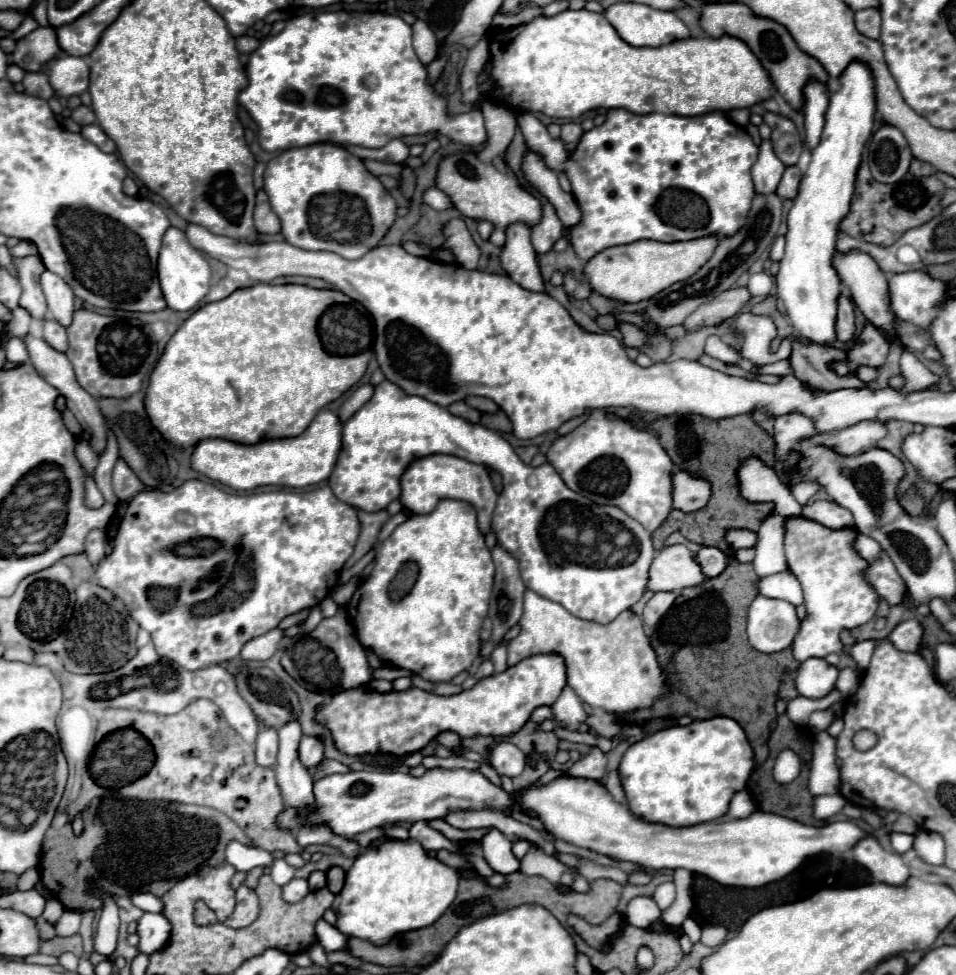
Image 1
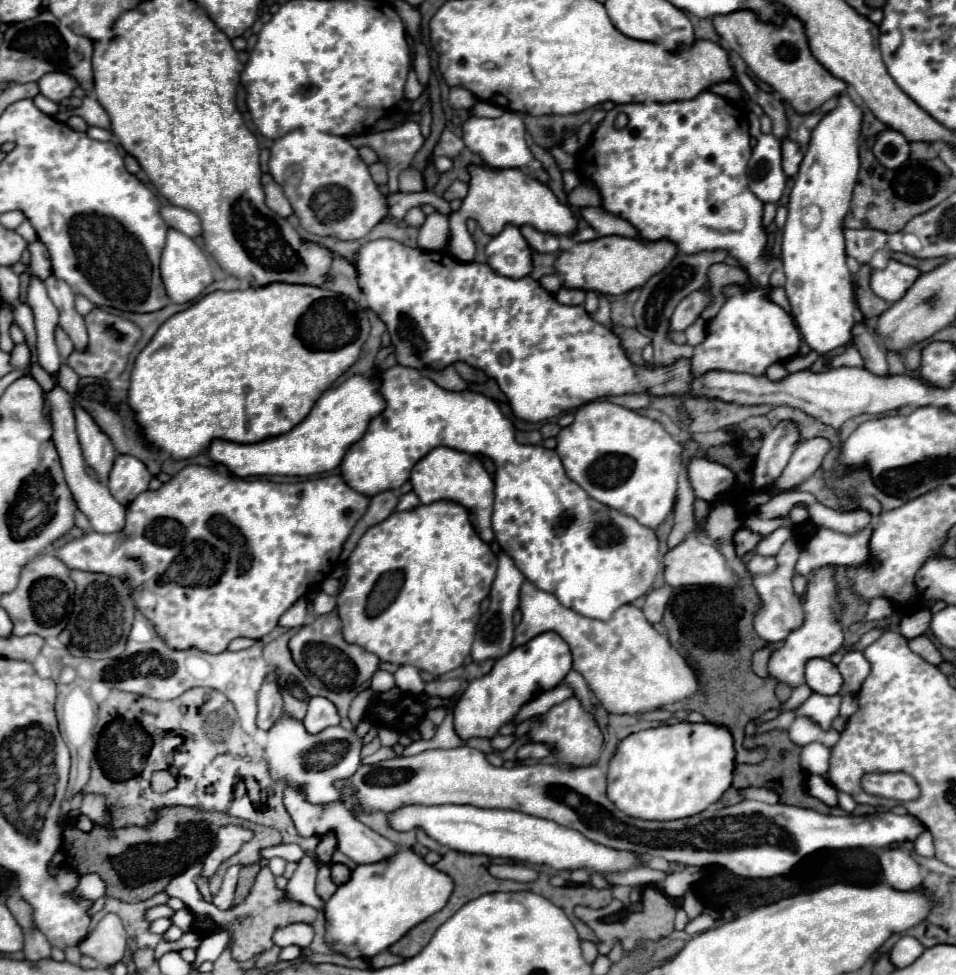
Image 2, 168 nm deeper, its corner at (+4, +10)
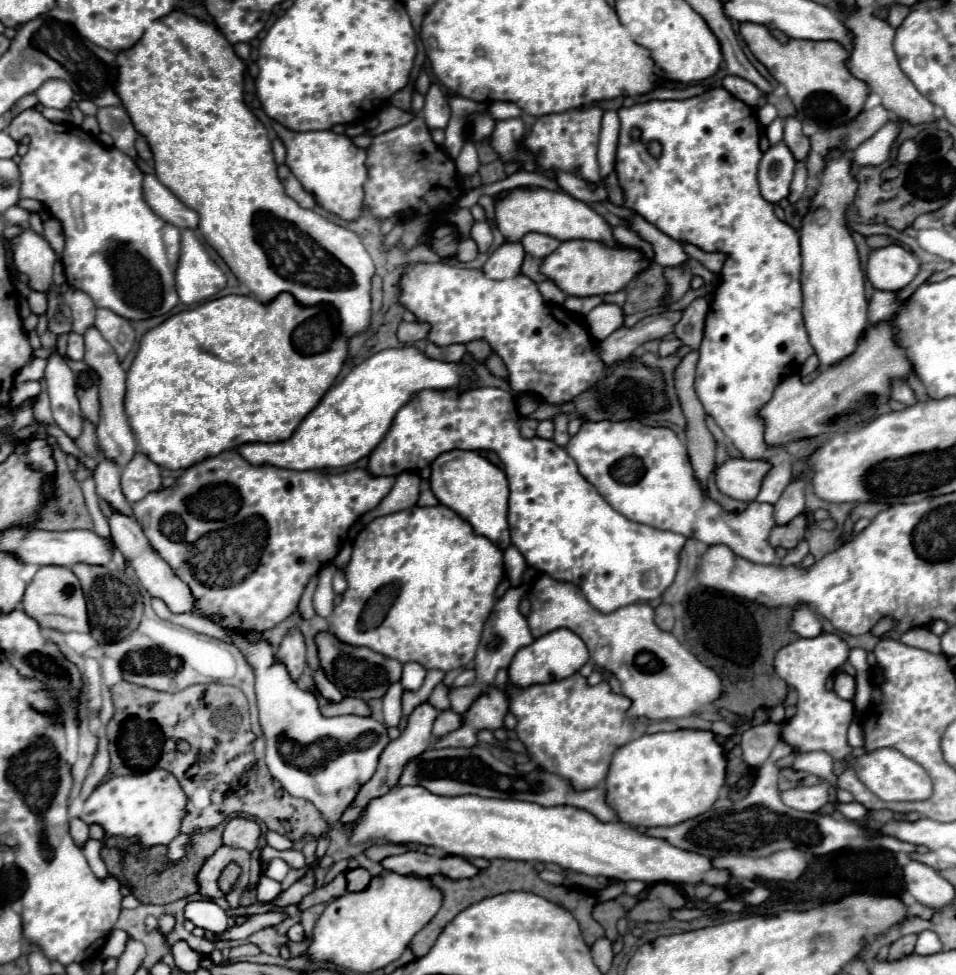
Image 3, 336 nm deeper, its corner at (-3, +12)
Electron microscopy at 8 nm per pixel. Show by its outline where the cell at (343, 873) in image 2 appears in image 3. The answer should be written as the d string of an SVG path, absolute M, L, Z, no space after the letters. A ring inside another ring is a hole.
M356 868L346 872L346 880L348 880L348 892L362 892L370 884L372 876L364 868Z

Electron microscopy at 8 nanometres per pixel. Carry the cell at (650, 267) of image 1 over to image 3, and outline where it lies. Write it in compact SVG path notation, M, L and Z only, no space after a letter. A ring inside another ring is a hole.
M566 240L540 264L540 274L552 280L568 296L596 296L622 290L648 262L638 250L632 248L608 248L590 240Z

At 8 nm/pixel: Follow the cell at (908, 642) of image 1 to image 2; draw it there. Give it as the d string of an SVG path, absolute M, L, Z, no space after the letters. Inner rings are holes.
M919 608L907 616L901 618L899 622L899 632L911 640L911 638L917 638L917 636L923 636L929 628L929 618L931 618L931 612L927 608Z

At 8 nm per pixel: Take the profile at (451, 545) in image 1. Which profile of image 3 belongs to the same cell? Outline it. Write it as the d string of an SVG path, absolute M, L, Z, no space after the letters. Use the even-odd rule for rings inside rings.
M412 506L374 518L354 540L352 560L346 566L348 590L330 622L334 636L350 646L368 646L402 664L418 662L426 670L454 670L466 666L478 648L482 628L494 606L494 590L504 578L500 548L488 538L476 536L472 526L446 506Z

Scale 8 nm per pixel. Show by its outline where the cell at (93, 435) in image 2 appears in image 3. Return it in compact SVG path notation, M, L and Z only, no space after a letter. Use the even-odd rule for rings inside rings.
M102 458L98 470L94 472L94 480L96 480L96 492L102 502L106 502L118 514L134 516L128 500L120 490L120 468L116 468L116 464L108 464L108 460Z

